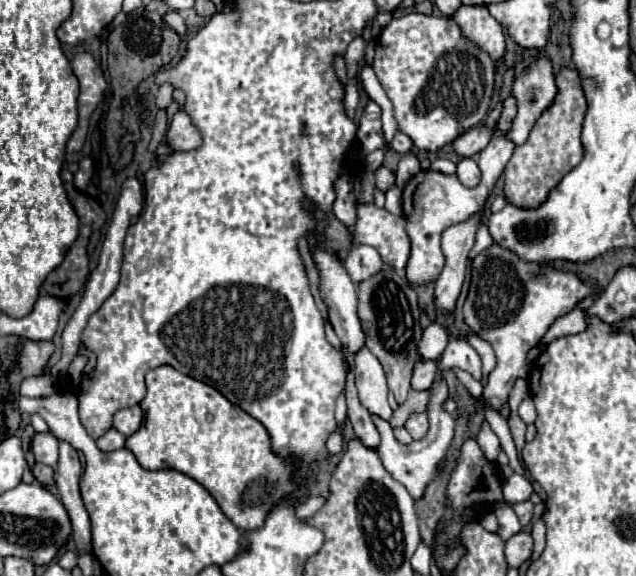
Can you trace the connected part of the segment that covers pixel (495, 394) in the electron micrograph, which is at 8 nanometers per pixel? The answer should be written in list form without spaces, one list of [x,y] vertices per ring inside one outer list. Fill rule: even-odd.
[[[491,244],[477,258],[473,258],[473,262],[471,262],[471,286],[469,286],[467,300],[463,304],[463,318],[465,318],[465,324],[479,338],[487,340],[493,346],[493,350],[495,350],[497,366],[489,374],[489,382],[483,388],[483,396],[489,400],[489,404],[497,412],[501,410],[501,404],[507,400],[507,396],[509,396],[515,380],[529,376],[529,370],[531,370],[531,360],[527,358],[529,350],[539,344],[539,340],[545,336],[545,332],[549,330],[549,326],[559,316],[569,314],[581,300],[585,300],[591,294],[593,296],[601,294],[601,288],[595,282],[593,284],[585,284],[573,272],[555,270],[549,264],[535,264],[535,262],[521,260],[517,254],[511,254],[511,250],[507,250],[507,248],[499,246],[499,244]]]

